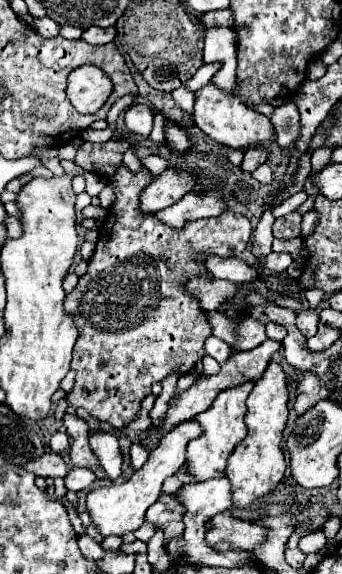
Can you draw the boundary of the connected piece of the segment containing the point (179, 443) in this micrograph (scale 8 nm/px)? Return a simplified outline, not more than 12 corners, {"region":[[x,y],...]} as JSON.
{"region":[[182,422],[130,480],[92,490],[86,508],[102,532],[124,536],[144,524],[164,480],[202,434]]}

